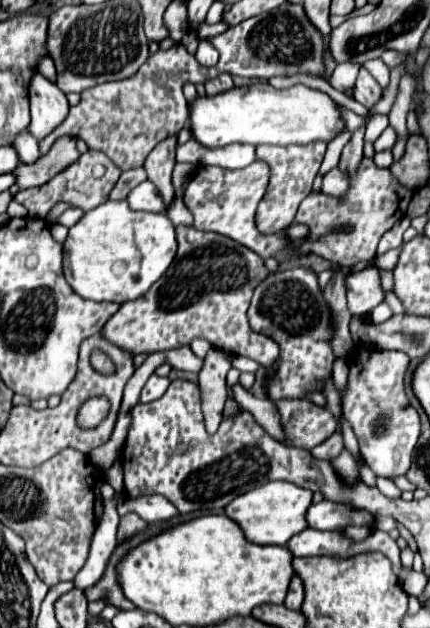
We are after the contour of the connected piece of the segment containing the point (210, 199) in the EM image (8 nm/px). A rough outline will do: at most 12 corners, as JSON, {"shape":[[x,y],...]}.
{"shape":[[267,163],[199,167],[183,203],[195,229],[267,259],[289,247],[253,221]]}

